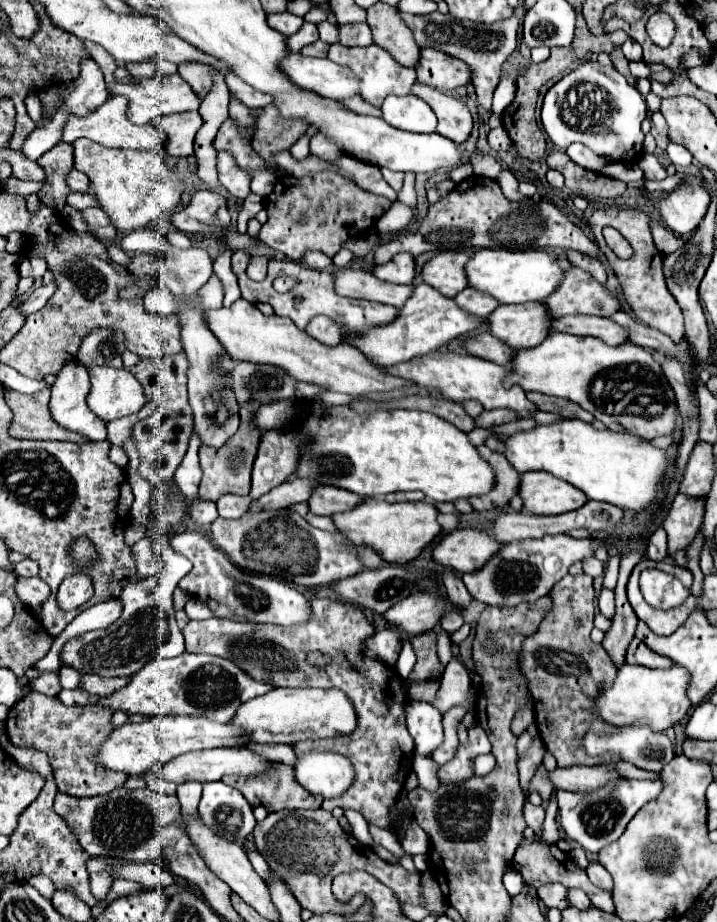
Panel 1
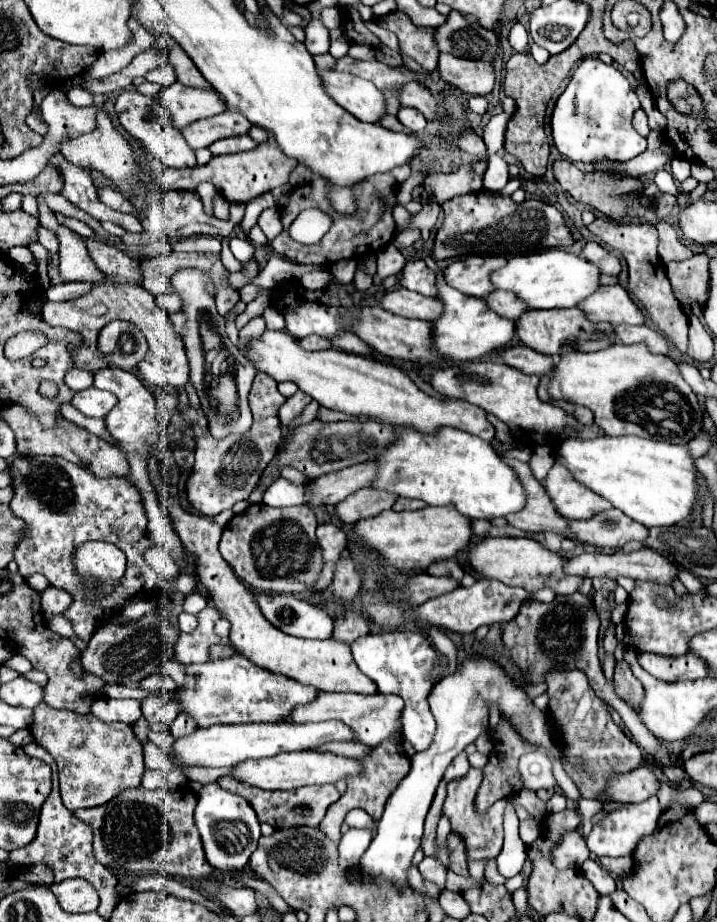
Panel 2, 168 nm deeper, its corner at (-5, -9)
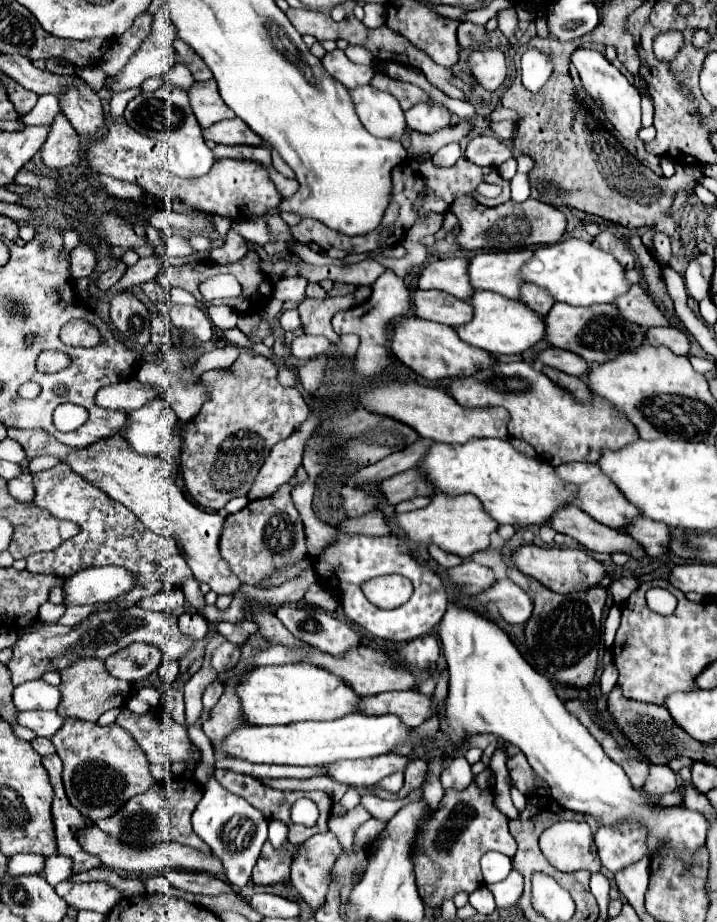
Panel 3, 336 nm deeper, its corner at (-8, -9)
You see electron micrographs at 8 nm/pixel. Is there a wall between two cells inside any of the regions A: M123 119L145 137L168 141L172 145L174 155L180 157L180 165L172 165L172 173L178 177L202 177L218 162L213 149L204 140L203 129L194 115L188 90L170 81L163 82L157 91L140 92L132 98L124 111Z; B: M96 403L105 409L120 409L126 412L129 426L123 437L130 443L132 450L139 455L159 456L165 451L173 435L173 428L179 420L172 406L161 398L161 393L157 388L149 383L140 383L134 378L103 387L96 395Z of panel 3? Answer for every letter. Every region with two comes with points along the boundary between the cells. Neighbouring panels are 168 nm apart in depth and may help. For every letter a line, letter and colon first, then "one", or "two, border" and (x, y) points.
A: one
B: two, border (161, 398), (150, 400), (127, 414)

